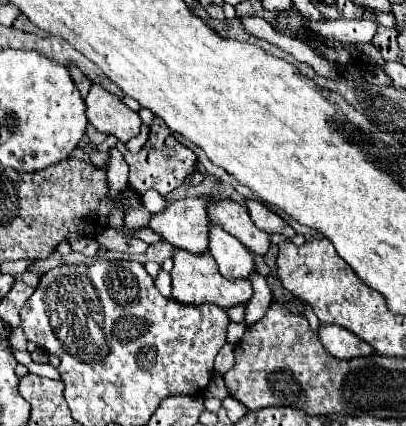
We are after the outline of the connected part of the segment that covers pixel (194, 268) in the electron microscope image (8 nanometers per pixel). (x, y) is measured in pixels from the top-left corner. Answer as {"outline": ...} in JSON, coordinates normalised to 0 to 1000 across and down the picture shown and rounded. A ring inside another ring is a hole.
{"outline":[[[443,582],[429,587],[424,601],[426,629],[419,638],[424,653],[421,697],[433,709],[448,714],[532,714],[552,728],[571,723],[571,718],[591,718],[606,714],[621,700],[621,671],[611,657],[557,657],[532,624],[532,610],[507,592],[507,596],[463,596]]]}

